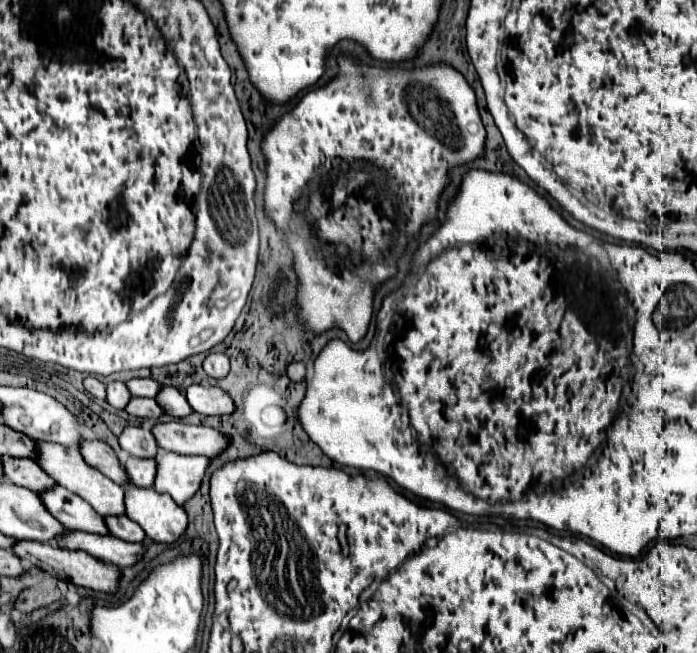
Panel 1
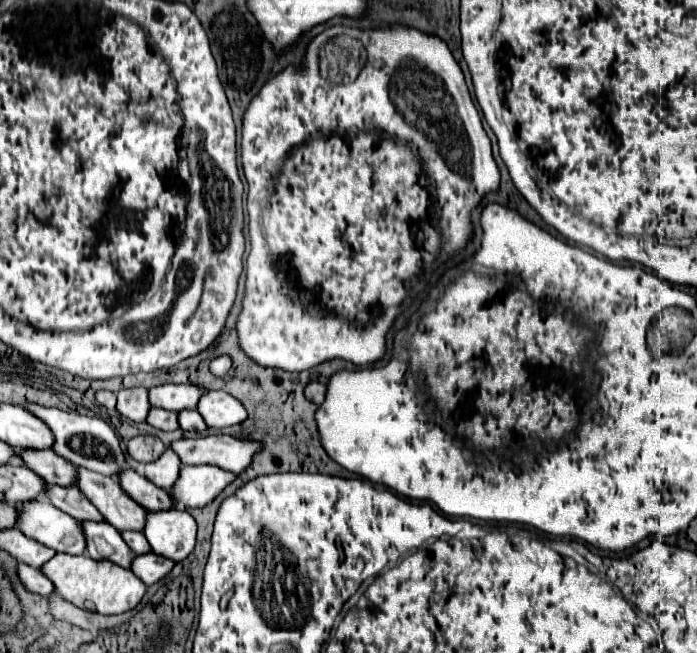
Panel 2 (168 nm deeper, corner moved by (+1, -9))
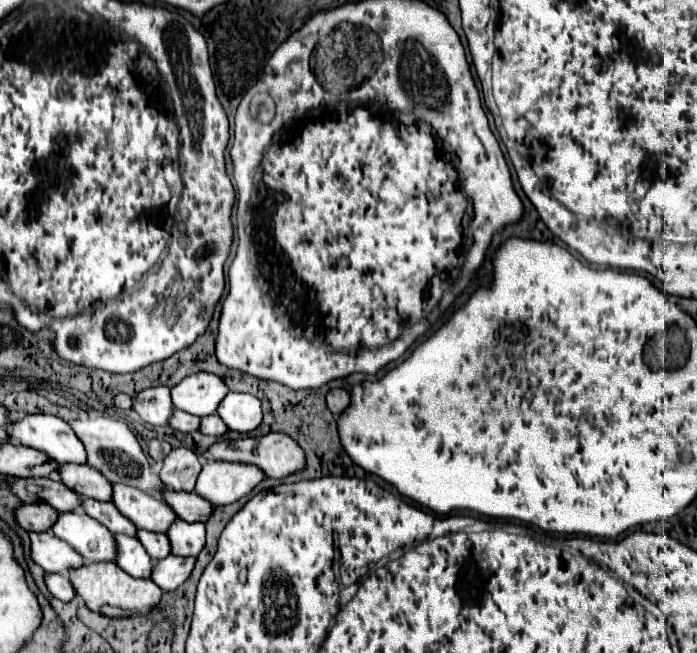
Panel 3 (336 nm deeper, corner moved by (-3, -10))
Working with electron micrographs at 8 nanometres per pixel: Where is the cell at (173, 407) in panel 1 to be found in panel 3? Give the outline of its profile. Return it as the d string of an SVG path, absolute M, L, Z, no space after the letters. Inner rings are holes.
M209 415L209 417L203 417L199 431L205 433L205 435L221 437L221 435L225 435L229 429L227 429L227 425L219 419L219 415Z

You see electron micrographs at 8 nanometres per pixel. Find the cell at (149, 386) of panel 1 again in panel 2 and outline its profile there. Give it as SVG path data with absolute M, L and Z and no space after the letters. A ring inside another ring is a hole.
M163 384L149 388L149 404L165 410L179 412L183 408L197 408L197 400L201 398L203 390L197 386L185 384Z

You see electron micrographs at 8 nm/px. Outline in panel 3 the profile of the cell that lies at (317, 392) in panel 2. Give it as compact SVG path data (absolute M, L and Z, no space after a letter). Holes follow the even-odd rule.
M331 389L329 395L327 395L327 407L329 407L329 411L339 417L349 407L349 401L351 401L349 397L351 395L345 389Z

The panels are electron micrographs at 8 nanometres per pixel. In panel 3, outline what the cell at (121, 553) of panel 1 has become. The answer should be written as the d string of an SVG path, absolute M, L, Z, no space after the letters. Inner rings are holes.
M169 555L155 563L151 579L163 589L163 591L175 591L179 585L187 581L195 567L195 557L177 557Z

